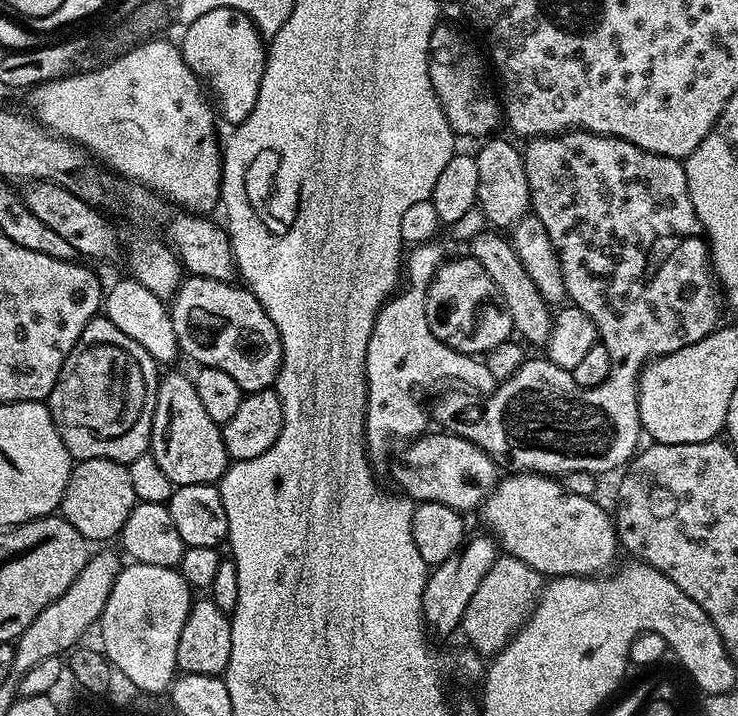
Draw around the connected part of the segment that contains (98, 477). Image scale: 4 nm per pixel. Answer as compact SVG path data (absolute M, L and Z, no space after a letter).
M94 458L79 461L73 467L64 497L60 500L59 511L65 520L89 542L119 537L130 510L137 504L134 486L130 486L130 474L125 465L113 460Z

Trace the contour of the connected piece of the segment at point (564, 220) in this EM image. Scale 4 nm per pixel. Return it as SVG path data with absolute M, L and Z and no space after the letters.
M573 130L571 132L561 132L558 136L538 136L527 141L528 145L523 145L522 155L524 158L524 169L526 170L526 182L530 186L530 198L532 203L530 205L531 215L536 216L542 222L542 226L546 226L546 234L550 234L550 242L554 246L554 250L558 254L560 259L560 265L562 266L562 274L564 275L564 281L566 282L566 290L568 291L567 299L571 301L575 307L581 308L586 314L590 314L590 322L594 322L594 326L598 330L600 335L599 343L606 346L606 350L610 350L610 374L606 378L606 382L602 382L598 386L593 388L581 388L579 389L578 395L580 395L580 400L564 400L564 380L566 384L566 374L560 368L554 368L551 366L543 366L544 368L531 368L531 366L525 366L518 369L510 378L499 381L496 385L496 389L490 393L487 397L488 400L484 405L476 404L473 408L468 408L464 412L464 396L465 393L460 390L452 390L456 392L444 392L436 400L436 405L431 405L430 416L433 421L436 420L441 429L445 432L451 432L454 436L461 436L466 438L470 442L474 442L482 450L486 450L486 454L492 457L493 460L499 462L501 465L504 464L513 473L518 472L537 472L539 476L550 476L553 478L563 478L566 474L574 474L575 472L594 472L597 474L603 474L603 472L612 472L615 468L623 469L625 465L631 461L632 457L636 455L638 449L641 447L640 436L642 440L642 429L640 426L640 411L638 410L638 386L640 385L640 372L644 369L644 365L648 363L649 360L655 360L658 356L665 356L666 354L674 354L674 350L682 350L682 346L690 346L691 344L697 344L702 338L706 338L710 333L715 332L718 325L721 323L720 320L720 304L722 308L722 289L712 271L712 266L710 263L710 245L704 235L704 227L700 225L700 219L696 213L696 207L694 202L690 202L690 190L688 189L688 183L686 182L686 170L684 169L683 163L681 161L675 160L674 158L666 158L665 156L655 156L650 154L646 150L642 150L638 146L634 146L634 142L626 142L622 138L614 138L613 136L599 136L593 132L582 132L579 130Z

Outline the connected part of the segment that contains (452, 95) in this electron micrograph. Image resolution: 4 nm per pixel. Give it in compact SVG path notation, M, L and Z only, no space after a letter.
M445 22L437 23L430 38L428 51L428 69L438 102L450 122L457 137L480 136L488 138L499 124L502 124L502 104L497 93L488 89L488 76L484 73L484 64L472 44L456 28Z

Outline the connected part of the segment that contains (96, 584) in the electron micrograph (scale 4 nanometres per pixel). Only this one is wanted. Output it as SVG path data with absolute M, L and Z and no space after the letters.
M93 551L88 557L86 566L70 582L66 594L62 594L50 606L26 626L24 633L20 635L19 640L15 641L14 647L16 657L12 663L12 671L17 677L24 676L30 666L35 666L42 662L42 658L54 658L55 656L63 657L72 651L81 643L80 640L88 631L93 631L94 625L99 621L103 614L103 608L106 606L110 592L114 588L115 579L118 578L122 569L122 561L112 552Z

